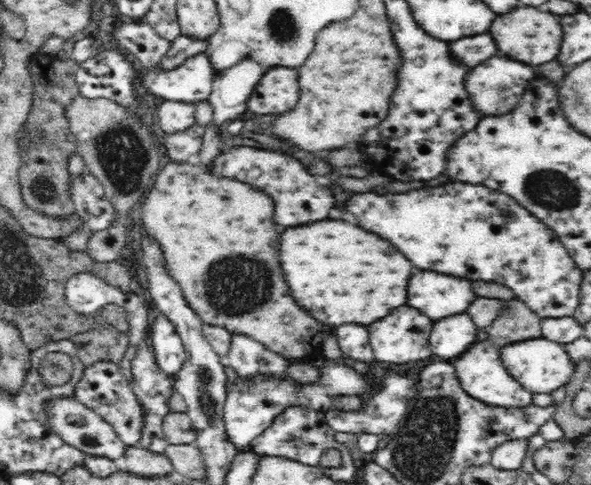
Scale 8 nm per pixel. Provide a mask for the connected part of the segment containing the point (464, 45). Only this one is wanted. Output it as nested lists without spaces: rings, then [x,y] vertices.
[[[476,35],[476,37],[466,37],[462,41],[450,43],[450,55],[460,65],[466,65],[466,69],[470,69],[494,57],[496,49],[490,35]]]

